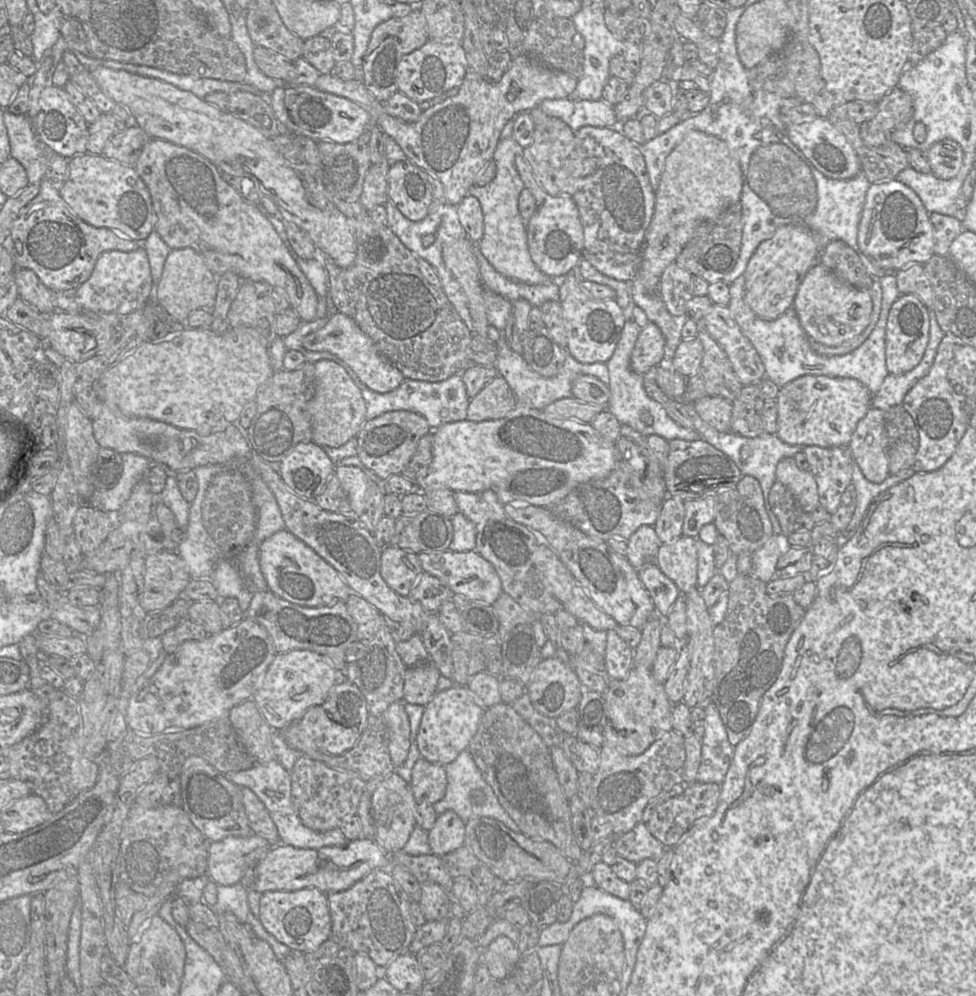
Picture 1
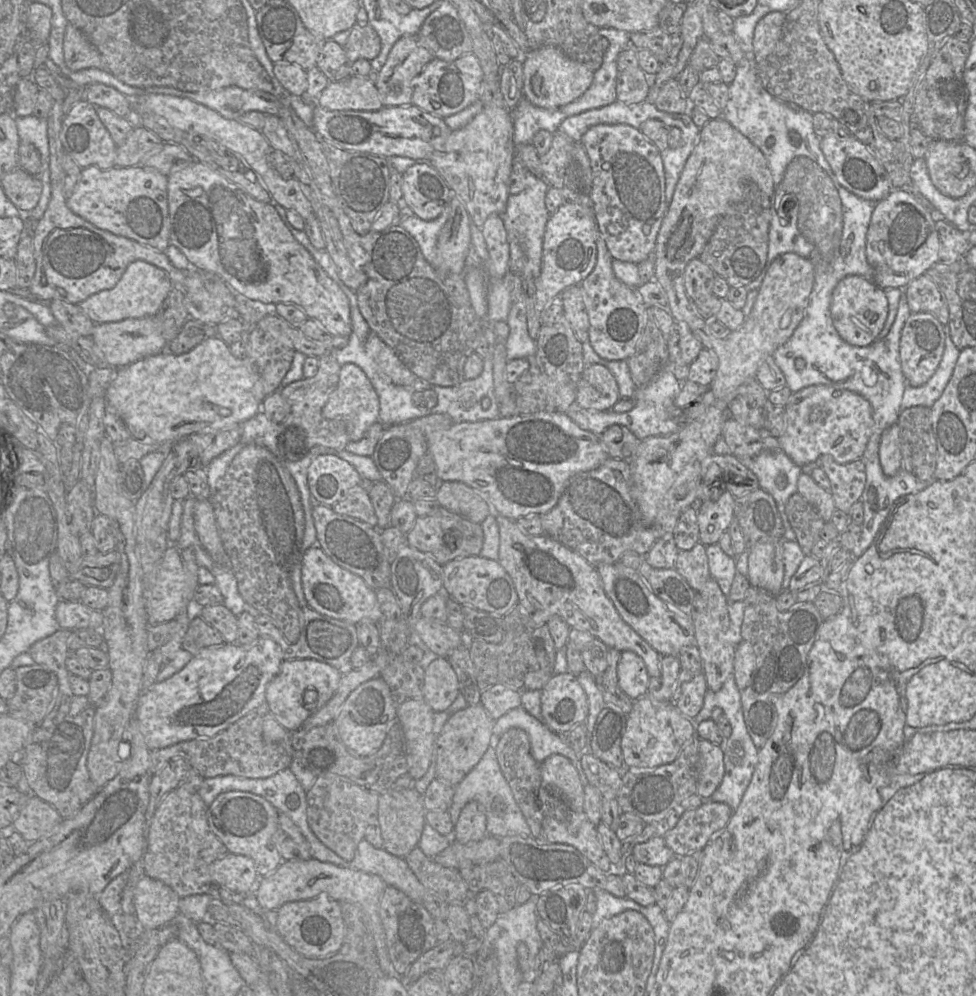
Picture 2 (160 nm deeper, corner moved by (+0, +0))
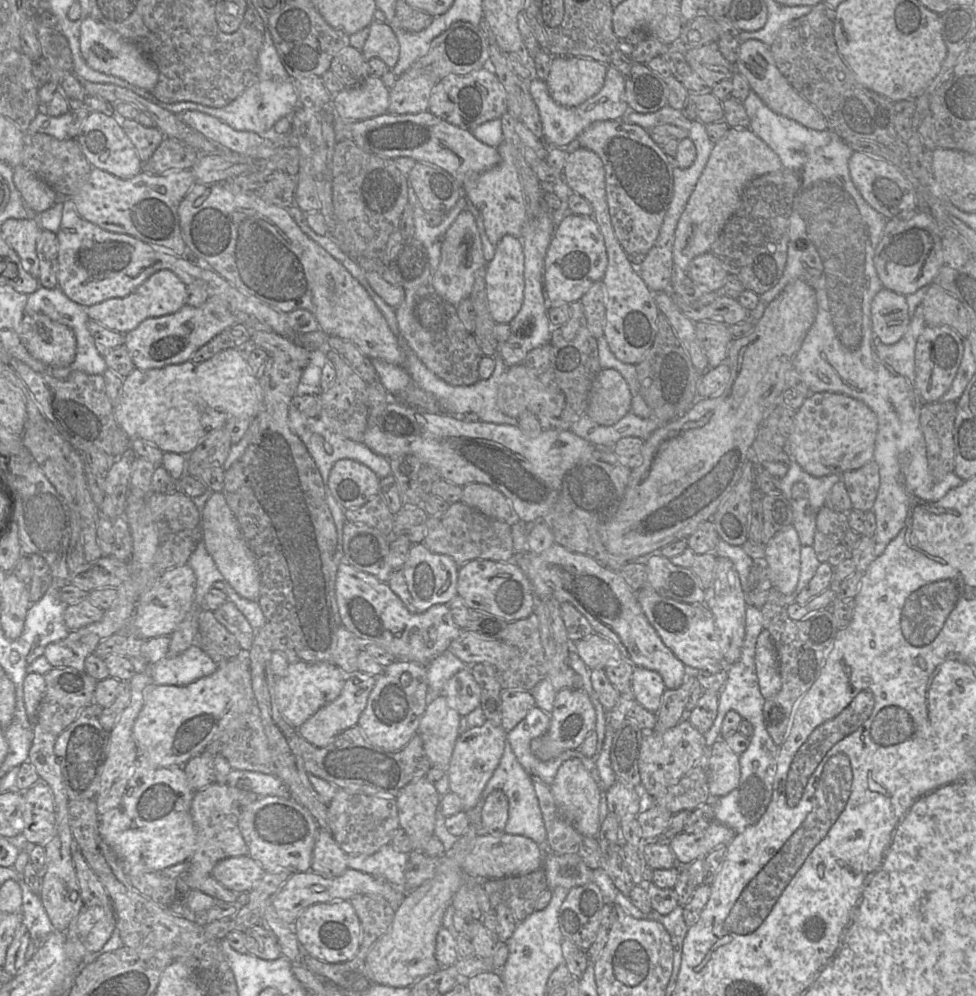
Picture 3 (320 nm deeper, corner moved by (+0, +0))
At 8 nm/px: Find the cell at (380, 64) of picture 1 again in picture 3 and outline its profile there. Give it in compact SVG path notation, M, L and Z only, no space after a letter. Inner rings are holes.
M412 67L397 77L395 85L389 89L390 104L388 112L394 115L417 114L429 110L429 98L433 87L439 80L418 72Z

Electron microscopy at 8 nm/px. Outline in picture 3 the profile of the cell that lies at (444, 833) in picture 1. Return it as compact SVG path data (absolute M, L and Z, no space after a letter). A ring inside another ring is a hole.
M495 790L484 799L478 833L489 835L505 833L508 818L508 798L503 791Z

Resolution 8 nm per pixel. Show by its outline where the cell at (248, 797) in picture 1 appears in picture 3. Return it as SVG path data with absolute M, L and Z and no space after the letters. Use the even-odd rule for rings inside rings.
M320 829L313 849L311 871L324 878L339 877L349 868L347 856L332 835Z

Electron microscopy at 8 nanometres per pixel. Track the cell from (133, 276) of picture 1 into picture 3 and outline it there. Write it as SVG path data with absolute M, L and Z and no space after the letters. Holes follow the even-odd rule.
M159 270L125 297L110 298L87 307L89 318L111 330L126 334L142 321L179 311L185 305L186 284L170 270Z

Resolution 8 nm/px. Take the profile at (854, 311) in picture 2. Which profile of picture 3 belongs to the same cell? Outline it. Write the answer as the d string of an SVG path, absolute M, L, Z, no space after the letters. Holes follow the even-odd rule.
M882 288L871 302L873 332L886 345L897 343L907 331L911 316L905 296Z

